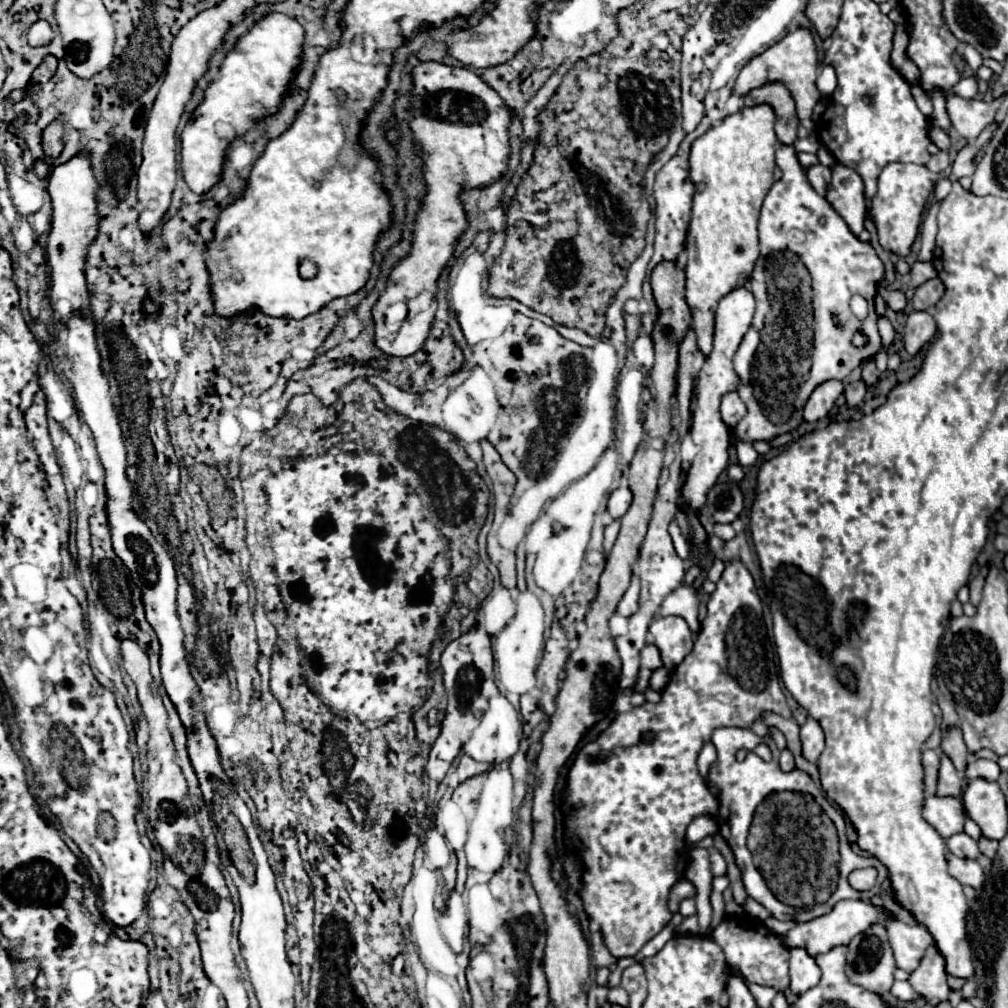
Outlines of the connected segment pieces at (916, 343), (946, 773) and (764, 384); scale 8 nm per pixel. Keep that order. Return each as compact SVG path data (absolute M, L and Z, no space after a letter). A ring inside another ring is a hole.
M912 312L906 318L906 328L904 328L904 348L910 358L914 358L920 348L930 342L936 334L936 322L930 312Z
M946 754L940 756L940 776L938 776L938 796L960 796L962 794L962 776L946 758Z
M794 144L778 146L776 164L782 170L782 178L774 182L762 204L758 220L760 258L750 278L750 292L756 298L756 314L734 356L734 370L740 378L738 394L748 408L748 414L736 426L736 436L744 442L772 440L778 434L798 428L802 422L802 406L816 386L828 380L846 378L866 358L872 358L880 350L880 334L876 328L878 316L874 312L876 286L884 276L880 258L868 242L860 242L850 234L846 222L842 222L830 202L814 192L806 178L806 170L798 162ZM854 294L864 296L868 302L866 320L858 320L850 310L850 298ZM856 332L868 338L866 346L858 348L852 344Z

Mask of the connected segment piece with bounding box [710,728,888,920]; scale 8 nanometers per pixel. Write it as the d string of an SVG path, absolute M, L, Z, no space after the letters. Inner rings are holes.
M718 728L718 730L714 730L714 734L712 734L712 744L716 746L716 752L718 752L718 762L716 762L716 764L712 766L712 770L710 770L710 780L716 784L716 788L718 788L718 800L720 800L720 810L718 810L718 820L720 820L720 822L718 822L718 830L720 830L720 834L726 838L728 846L730 846L732 852L734 852L736 864L738 864L738 868L740 868L740 872L742 872L744 890L746 890L746 894L748 894L752 900L760 902L760 904L762 904L774 918L778 918L778 920L794 920L794 908L790 908L790 906L786 906L786 904L782 904L782 902L776 900L776 896L768 890L766 882L762 880L760 872L756 870L756 866L754 866L754 862L752 862L752 856L750 856L750 850L746 848L746 836L748 836L748 828L750 828L750 822L752 822L752 816L754 816L756 806L758 806L770 792L782 792L782 790L794 790L794 792L808 792L808 794L812 794L814 800L822 806L822 810L828 814L828 818L834 822L834 826L836 826L836 830L838 830L838 838L840 838L840 880L838 880L836 892L834 892L828 901L825 902L826 904L824 904L826 910L830 910L830 908L832 908L836 902L840 902L840 900L870 900L872 896L878 894L880 884L888 878L888 870L882 866L880 860L864 858L864 856L858 856L858 854L852 852L850 842L846 840L846 832L844 832L846 824L844 824L842 812L826 800L826 794L812 782L812 778L810 778L806 772L802 772L802 770L782 772L782 770L778 768L778 748L776 748L776 744L774 744L772 738L760 738L760 736L756 736L752 730L746 730L746 728ZM762 742L772 750L772 756L774 756L772 762L764 762L764 760L758 758L756 754L748 754L744 762L734 760L734 752L738 752L740 748L756 748L756 746L762 744ZM866 866L874 866L874 868L878 870L878 880L876 880L876 886L874 886L872 890L868 890L868 892L858 892L858 890L854 890L854 888L848 884L846 876L848 876L852 870L856 870L856 868L866 868Z

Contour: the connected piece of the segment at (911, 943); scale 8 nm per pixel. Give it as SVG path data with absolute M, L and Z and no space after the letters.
M898 920L890 922L890 944L894 948L894 958L898 968L906 972L916 970L930 942L932 942L930 932L924 926L918 924L910 926Z

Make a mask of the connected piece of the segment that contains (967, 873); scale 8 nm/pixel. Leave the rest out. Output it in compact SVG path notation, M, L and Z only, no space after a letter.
M950 852L946 854L946 860L948 860L948 874L952 878L956 878L960 884L972 886L976 890L982 888L984 872L978 862L968 860L968 858L954 858L954 854L950 854Z

